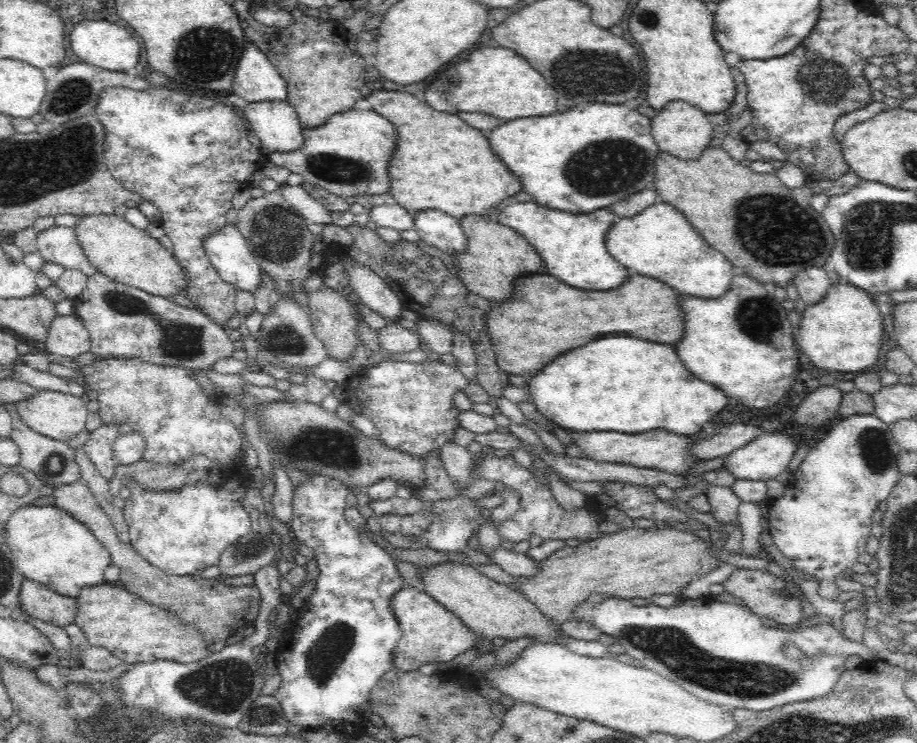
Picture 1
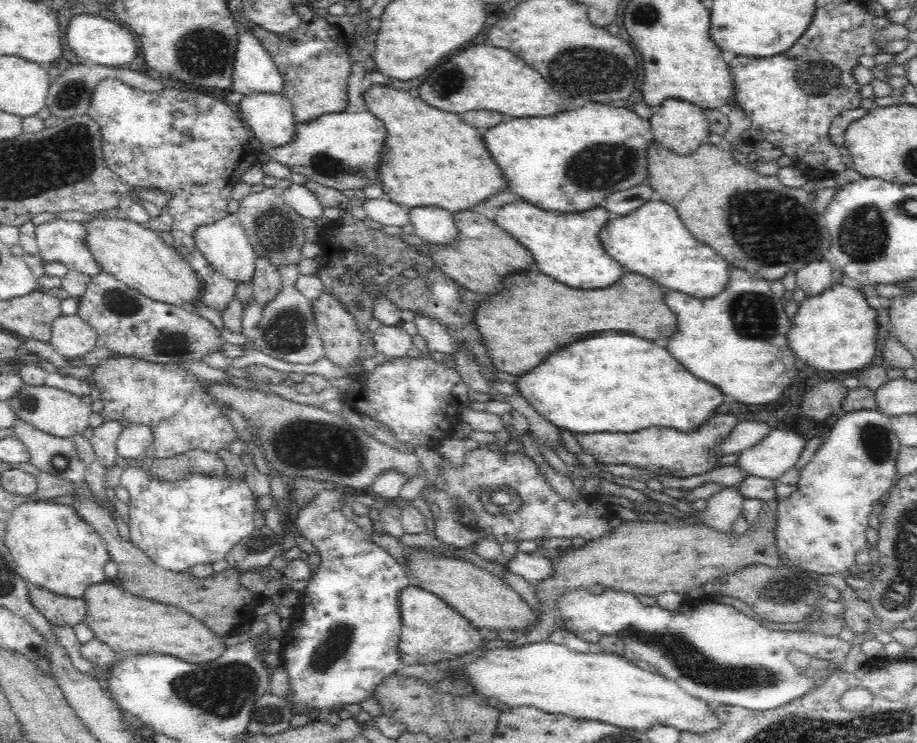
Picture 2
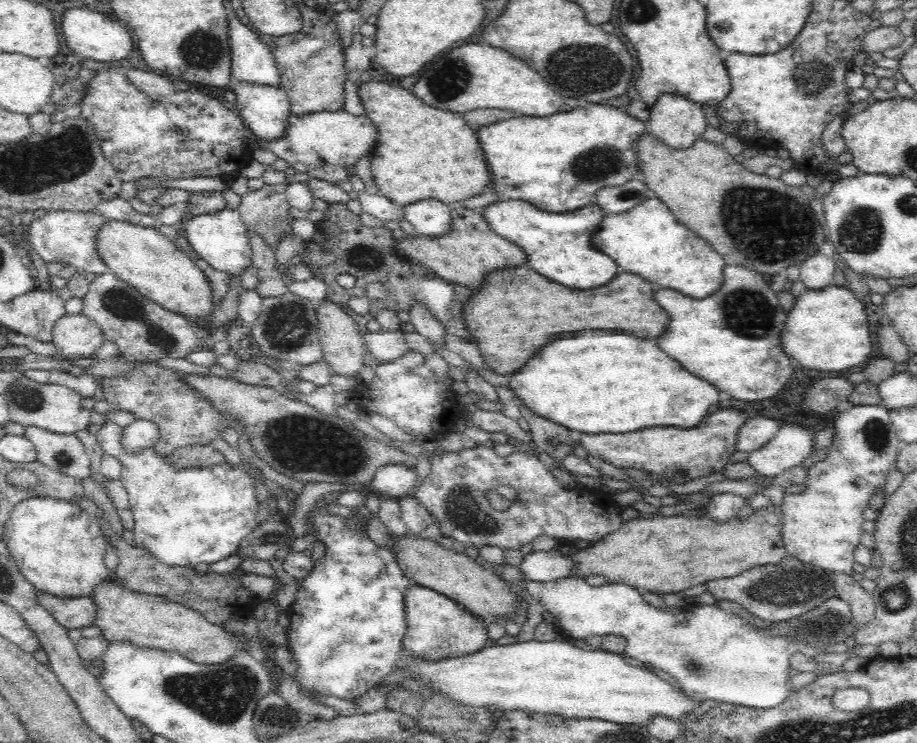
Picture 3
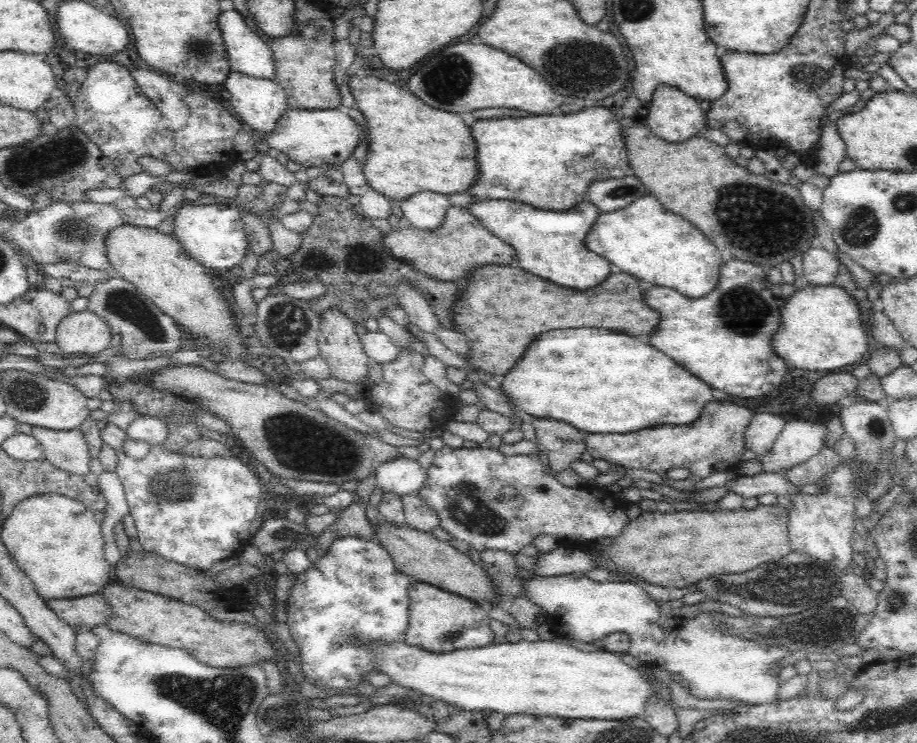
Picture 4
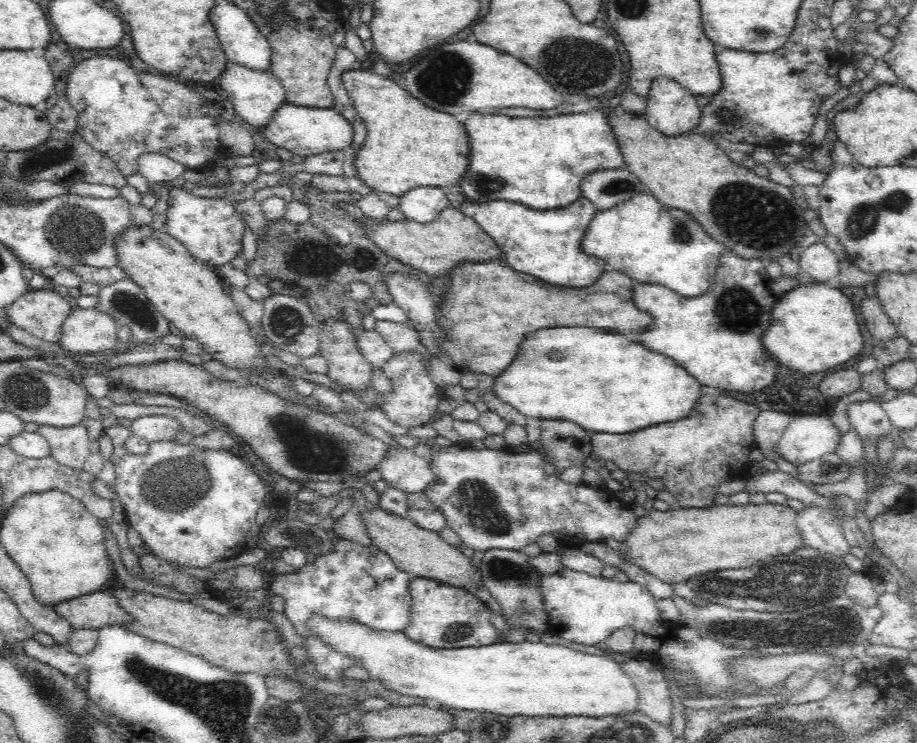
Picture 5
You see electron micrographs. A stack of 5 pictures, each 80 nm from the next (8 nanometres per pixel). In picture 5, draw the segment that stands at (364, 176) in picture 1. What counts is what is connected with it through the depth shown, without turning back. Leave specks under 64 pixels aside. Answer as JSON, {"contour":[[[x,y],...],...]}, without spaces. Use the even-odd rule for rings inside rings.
{"contour":[[[284,102],[274,110],[274,114],[268,118],[268,124],[260,128],[264,132],[264,138],[269,148],[286,148],[298,156],[312,156],[320,152],[332,152],[342,150],[353,140],[353,128],[346,118],[336,113],[333,108],[312,108],[296,106]]]}

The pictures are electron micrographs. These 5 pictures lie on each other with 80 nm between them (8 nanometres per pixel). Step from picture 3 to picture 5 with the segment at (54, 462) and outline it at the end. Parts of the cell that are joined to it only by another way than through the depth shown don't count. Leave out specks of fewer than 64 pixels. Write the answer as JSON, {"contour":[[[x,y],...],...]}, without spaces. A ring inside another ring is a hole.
{"contour":[[[81,422],[64,427],[40,425],[37,431],[47,438],[54,458],[74,471],[83,468],[86,457],[91,453],[91,440],[88,429]]]}

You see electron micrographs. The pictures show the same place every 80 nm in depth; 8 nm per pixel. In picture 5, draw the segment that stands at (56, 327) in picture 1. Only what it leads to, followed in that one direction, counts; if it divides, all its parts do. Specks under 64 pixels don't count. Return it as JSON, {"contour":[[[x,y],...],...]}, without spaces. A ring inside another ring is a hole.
{"contour":[[[74,307],[62,326],[59,344],[71,354],[104,352],[118,344],[119,328],[107,312],[96,307]]]}

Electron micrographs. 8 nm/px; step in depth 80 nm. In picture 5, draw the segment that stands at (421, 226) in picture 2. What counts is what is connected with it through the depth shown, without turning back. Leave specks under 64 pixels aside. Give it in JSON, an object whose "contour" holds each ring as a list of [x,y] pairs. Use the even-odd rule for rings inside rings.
{"contour":[[[416,186],[400,197],[399,206],[406,219],[425,224],[449,207],[449,201],[440,186]]]}

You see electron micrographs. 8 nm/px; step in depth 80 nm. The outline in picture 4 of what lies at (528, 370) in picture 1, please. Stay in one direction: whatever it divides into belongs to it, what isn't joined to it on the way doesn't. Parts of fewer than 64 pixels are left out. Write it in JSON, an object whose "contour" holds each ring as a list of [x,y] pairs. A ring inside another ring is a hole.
{"contour":[[[488,264],[470,268],[461,279],[458,296],[451,310],[452,330],[465,336],[469,349],[460,354],[471,368],[498,376],[499,379],[516,364],[530,340],[538,332],[556,328],[606,328],[615,333],[644,339],[642,334],[654,333],[658,325],[658,312],[642,303],[643,283],[624,272],[614,270],[604,282],[588,290],[562,288],[550,284],[515,265]],[[568,292],[568,294],[566,294]],[[530,294],[530,296],[526,296]],[[518,310],[518,312],[510,312]],[[640,334],[640,336],[636,336]]]}

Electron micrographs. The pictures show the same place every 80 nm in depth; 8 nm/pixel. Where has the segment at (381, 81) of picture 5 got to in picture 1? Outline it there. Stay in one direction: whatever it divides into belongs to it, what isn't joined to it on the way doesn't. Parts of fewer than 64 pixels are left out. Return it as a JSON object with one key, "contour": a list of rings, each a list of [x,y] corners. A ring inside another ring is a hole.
{"contour":[[[376,82],[372,84],[372,92],[365,98],[372,105],[372,111],[386,117],[398,133],[397,148],[388,164],[389,193],[391,201],[408,212],[435,209],[458,220],[467,215],[487,216],[490,209],[499,202],[522,190],[520,180],[514,178],[514,174],[502,164],[498,155],[494,156],[488,138],[480,130],[461,120],[457,113],[436,111],[418,94],[387,90]]]}

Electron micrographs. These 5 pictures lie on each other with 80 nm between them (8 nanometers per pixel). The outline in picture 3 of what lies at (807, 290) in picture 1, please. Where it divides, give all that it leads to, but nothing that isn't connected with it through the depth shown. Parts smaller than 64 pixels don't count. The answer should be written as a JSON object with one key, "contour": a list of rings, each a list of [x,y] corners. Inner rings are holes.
{"contour":[[[821,250],[813,256],[807,257],[800,264],[800,278],[807,288],[826,288],[833,284],[837,267],[829,252]]]}

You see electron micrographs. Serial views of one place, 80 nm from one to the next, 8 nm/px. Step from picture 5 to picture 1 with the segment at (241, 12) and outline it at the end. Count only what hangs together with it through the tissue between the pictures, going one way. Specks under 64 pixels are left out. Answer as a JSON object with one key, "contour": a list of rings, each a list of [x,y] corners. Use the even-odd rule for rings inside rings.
{"contour":[[[249,39],[246,40],[246,46],[238,60],[228,96],[230,94],[242,103],[288,98],[286,81],[264,52]]]}

